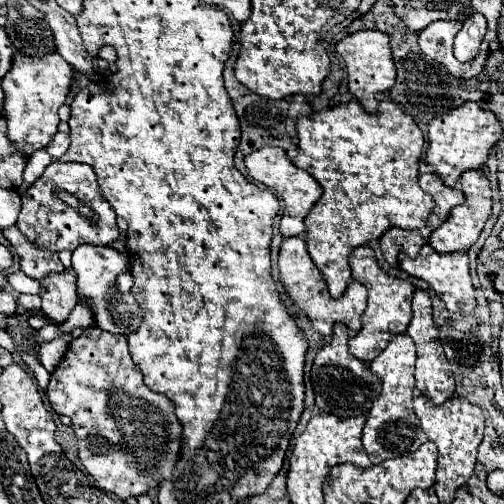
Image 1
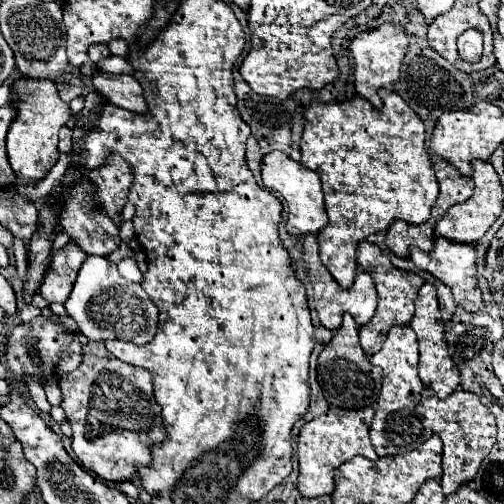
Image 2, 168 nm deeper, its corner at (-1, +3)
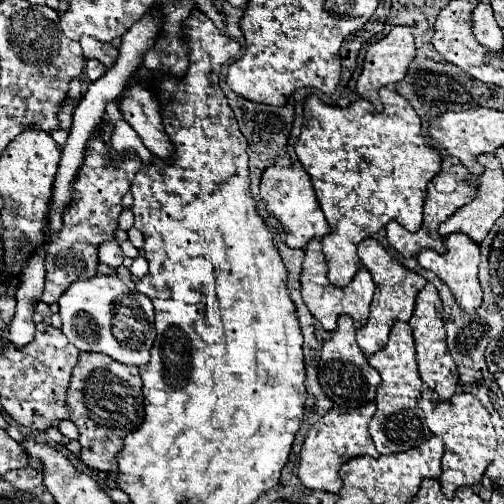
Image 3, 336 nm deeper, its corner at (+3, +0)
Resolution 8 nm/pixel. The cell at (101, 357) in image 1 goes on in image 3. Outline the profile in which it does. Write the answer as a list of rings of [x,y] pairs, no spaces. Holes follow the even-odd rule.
[[[82,352],[72,372],[72,382],[66,396],[72,410],[72,422],[80,432],[80,460],[102,472],[116,472],[116,454],[128,432],[134,432],[144,420],[142,378],[136,366],[126,366],[106,354]]]

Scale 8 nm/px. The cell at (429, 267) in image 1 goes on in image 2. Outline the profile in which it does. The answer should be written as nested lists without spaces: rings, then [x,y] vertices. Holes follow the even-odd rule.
[[[438,237],[434,241],[434,249],[430,253],[424,253],[416,247],[410,249],[410,259],[414,261],[414,265],[418,269],[424,269],[428,273],[432,273],[436,279],[440,279],[444,285],[448,285],[452,289],[454,301],[464,307],[466,311],[478,311],[480,309],[480,289],[478,289],[478,277],[476,277],[476,251],[472,245],[466,243],[452,243],[444,237]]]

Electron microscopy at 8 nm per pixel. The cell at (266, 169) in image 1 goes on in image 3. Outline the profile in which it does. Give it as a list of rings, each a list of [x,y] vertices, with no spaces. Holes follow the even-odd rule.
[[[270,166],[262,174],[260,182],[260,194],[266,204],[266,212],[278,218],[286,232],[286,244],[290,248],[306,248],[306,244],[312,238],[322,238],[324,234],[330,232],[330,226],[318,206],[310,176],[306,174],[304,168],[284,168],[284,166]]]

